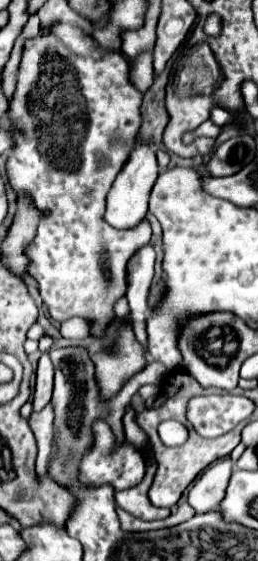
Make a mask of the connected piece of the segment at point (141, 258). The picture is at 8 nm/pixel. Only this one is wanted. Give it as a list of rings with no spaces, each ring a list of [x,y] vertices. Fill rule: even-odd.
[[[145,245],[143,249],[139,249],[127,265],[127,273],[129,273],[127,301],[131,305],[131,319],[133,319],[135,337],[143,345],[147,341],[145,317],[149,313],[147,293],[149,293],[151,281],[153,281],[153,265],[155,265],[155,251],[151,245]]]

